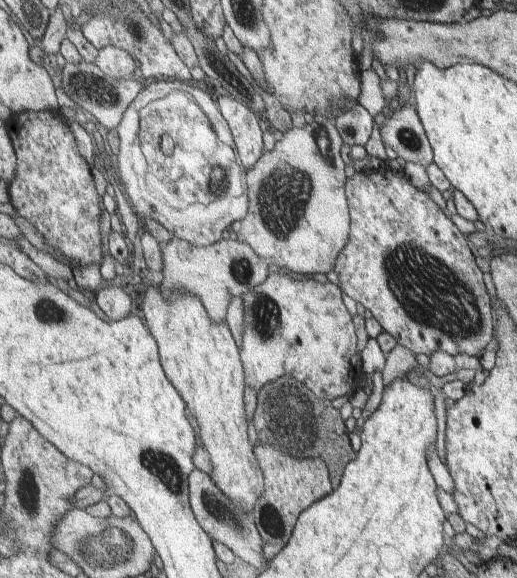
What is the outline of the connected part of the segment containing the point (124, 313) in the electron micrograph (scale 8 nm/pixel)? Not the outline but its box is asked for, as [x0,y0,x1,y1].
[96,282,135,321]

